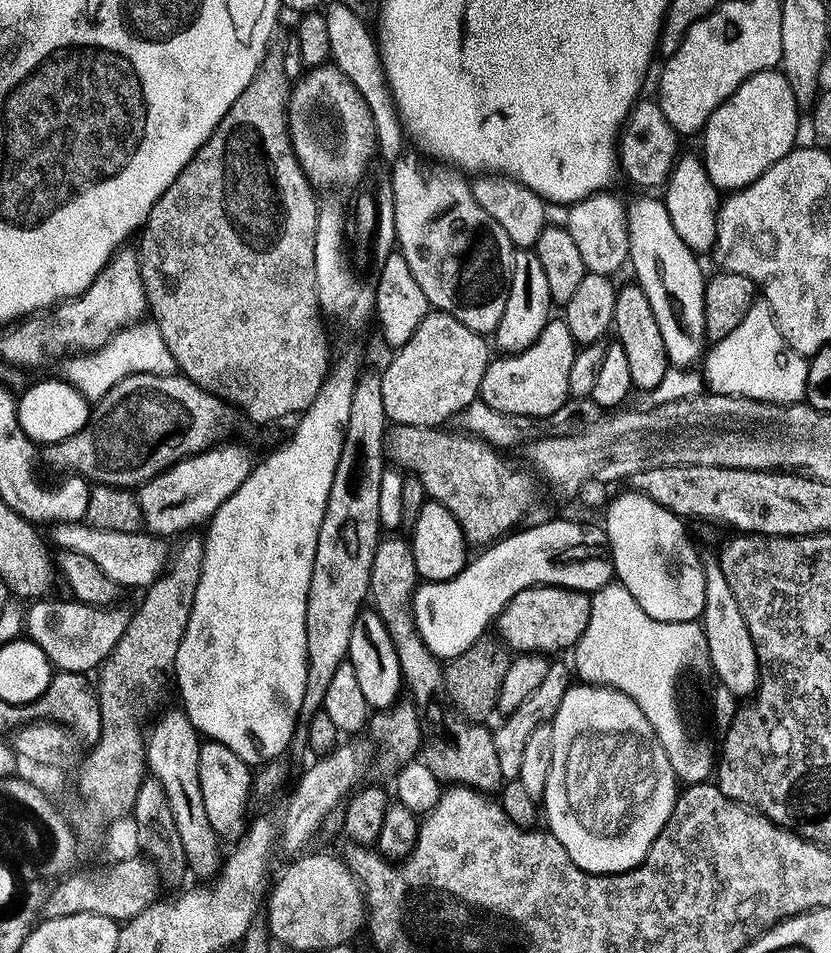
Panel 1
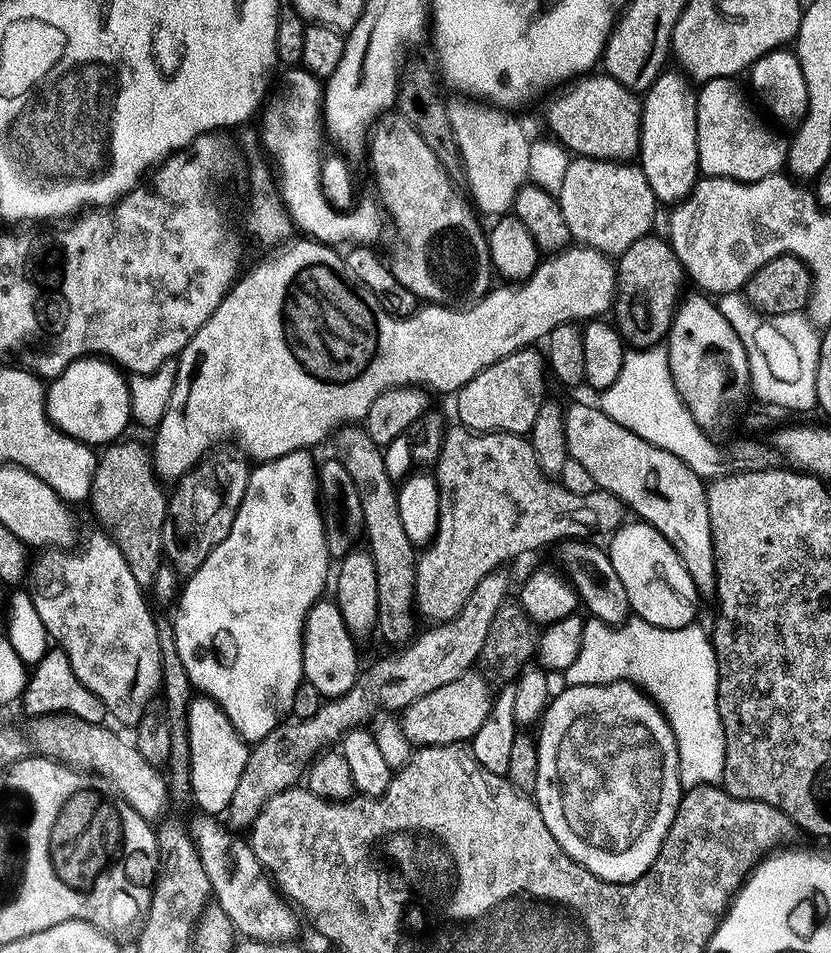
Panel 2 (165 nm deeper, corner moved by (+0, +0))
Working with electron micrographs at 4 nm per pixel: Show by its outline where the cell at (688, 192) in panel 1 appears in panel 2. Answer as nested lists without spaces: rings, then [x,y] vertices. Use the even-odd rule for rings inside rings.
[[[665,70],[642,96],[640,109],[640,151],[638,167],[646,174],[646,182],[650,182],[650,190],[654,190],[657,201],[661,205],[675,205],[688,197],[701,175],[698,158],[698,114],[696,113],[697,89],[693,81],[679,70]]]

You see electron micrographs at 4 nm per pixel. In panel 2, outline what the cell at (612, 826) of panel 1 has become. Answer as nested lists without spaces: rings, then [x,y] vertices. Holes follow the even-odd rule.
[[[619,680],[613,684],[568,686],[564,693],[550,700],[539,728],[538,782],[536,783],[534,799],[536,805],[540,807],[540,813],[546,826],[550,826],[550,834],[554,834],[554,838],[558,838],[558,846],[562,846],[562,850],[566,850],[566,854],[577,860],[586,870],[590,870],[598,878],[609,880],[615,884],[629,884],[642,874],[646,874],[646,870],[660,853],[660,847],[666,838],[668,827],[671,826],[676,817],[676,808],[680,804],[682,795],[680,775],[676,769],[678,754],[676,753],[674,734],[670,730],[666,718],[652,701],[651,696],[645,696],[636,685],[627,684],[624,680]]]

